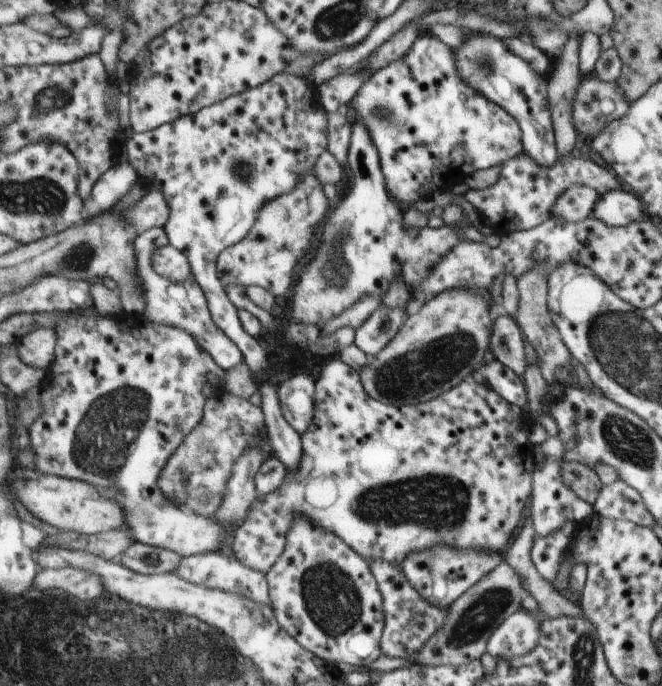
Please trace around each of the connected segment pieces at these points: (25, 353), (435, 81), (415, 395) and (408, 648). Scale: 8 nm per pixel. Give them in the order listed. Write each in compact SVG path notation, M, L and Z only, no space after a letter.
M37 328L31 334L17 338L16 345L25 364L49 369L56 358L57 334L51 328Z
M422 33L416 38L405 56L401 56L399 60L389 62L386 66L373 71L359 90L355 92L355 96L351 98L347 106L349 115L359 120L365 126L365 130L369 132L369 138L372 139L373 146L376 147L377 155L379 156L380 170L383 172L385 186L387 186L389 194L397 202L401 202L402 205L407 207L412 203L423 200L423 198L433 199L435 194L441 194L442 191L450 191L458 183L469 182L469 178L473 178L473 174L481 174L481 170L493 170L493 166L503 165L509 158L517 156L523 150L520 126L517 126L517 122L503 108L493 104L493 102L489 102L489 100L485 100L481 94L477 94L476 90L469 88L457 74L455 56L453 56L451 48L445 46L441 40L437 40L435 36L427 33Z
M445 290L432 296L415 314L404 318L389 344L368 357L365 365L357 372L365 395L381 404L399 408L433 400L469 378L484 365L483 358L493 329L493 318L489 316L490 306L489 295L473 294L469 290Z
M369 560L369 570L381 592L383 600L383 616L385 616L385 626L383 626L380 638L380 652L388 658L409 658L411 654L417 654L417 650L422 650L428 640L437 634L437 630L444 625L447 608L433 606L427 599L411 587L399 567L395 564L387 564L383 560Z

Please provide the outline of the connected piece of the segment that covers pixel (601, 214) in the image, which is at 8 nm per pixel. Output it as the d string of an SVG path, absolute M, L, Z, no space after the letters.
M614 189L600 195L591 216L607 226L623 227L641 221L642 211L641 202L633 194Z

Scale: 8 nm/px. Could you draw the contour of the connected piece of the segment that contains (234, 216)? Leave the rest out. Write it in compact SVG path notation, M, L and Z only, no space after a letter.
M275 74L269 81L262 83L261 86L257 86L252 90L247 90L244 93L234 95L225 101L216 104L211 107L206 107L204 110L201 110L200 113L196 114L189 114L185 117L180 117L176 122L171 122L168 124L163 124L159 126L159 128L155 128L155 130L151 130L148 132L139 132L134 133L130 136L126 141L126 149L128 151L128 160L137 170L137 174L139 174L139 182L143 185L149 186L150 189L159 188L162 190L165 195L165 200L167 200L167 204L169 204L169 208L171 208L171 216L169 216L169 222L167 222L167 234L169 234L169 242L173 244L173 246L177 246L177 250L181 250L187 258L189 258L189 262L191 262L192 272L194 278L201 284L201 288L205 292L207 301L208 301L208 309L210 310L210 314L212 318L223 330L224 334L227 334L233 343L237 344L237 348L239 348L239 352L241 352L242 361L244 362L245 366L247 366L251 377L259 376L261 378L261 384L256 386L256 391L259 392L260 398L260 410L264 414L264 424L266 427L266 434L268 437L268 443L271 447L271 455L281 464L283 464L286 470L295 470L297 468L297 464L299 464L299 458L301 458L301 438L299 438L299 434L293 431L293 428L285 422L282 418L282 414L280 412L280 405L277 401L277 390L275 390L275 386L271 384L271 374L270 368L267 362L266 352L263 349L265 347L262 344L262 341L256 339L255 337L249 336L244 332L244 328L241 327L239 316L237 315L237 308L235 308L235 304L229 300L229 296L227 296L227 292L225 292L225 288L223 284L221 284L221 280L218 275L218 259L224 255L224 253L234 245L237 245L237 242L246 238L250 230L252 229L253 222L256 221L257 214L260 213L261 208L265 206L265 202L269 202L269 200L273 200L273 198L277 198L277 196L281 196L281 194L289 194L299 182L299 178L305 174L305 172L309 172L309 170L313 169L315 164L315 160L319 158L323 151L327 149L327 142L328 142L328 135L327 135L327 125L328 125L328 115L323 114L323 110L319 108L319 104L317 104L317 92L315 92L315 86L313 84L307 84L307 82L303 82L301 80L301 76L296 77L291 74Z

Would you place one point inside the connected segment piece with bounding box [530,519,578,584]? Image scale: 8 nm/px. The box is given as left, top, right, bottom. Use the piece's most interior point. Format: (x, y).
(546, 553)

